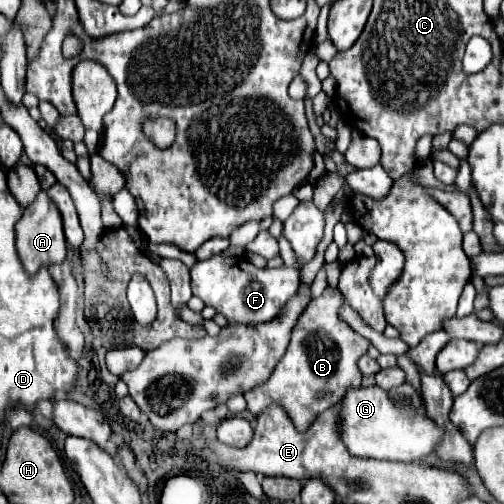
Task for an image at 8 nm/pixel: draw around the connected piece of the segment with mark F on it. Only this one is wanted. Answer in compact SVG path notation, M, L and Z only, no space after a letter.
M210 257L206 261L196 261L190 269L192 273L192 293L200 297L206 305L214 307L228 319L228 325L242 323L242 325L258 325L268 323L282 307L296 295L300 287L298 269L280 267L280 269L256 269L244 257Z

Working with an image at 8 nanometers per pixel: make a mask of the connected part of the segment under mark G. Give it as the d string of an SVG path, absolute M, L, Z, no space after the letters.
M402 383L390 391L382 391L376 385L348 389L342 401L342 441L356 457L410 463L432 455L444 439L444 431L432 423L424 399L410 383Z

